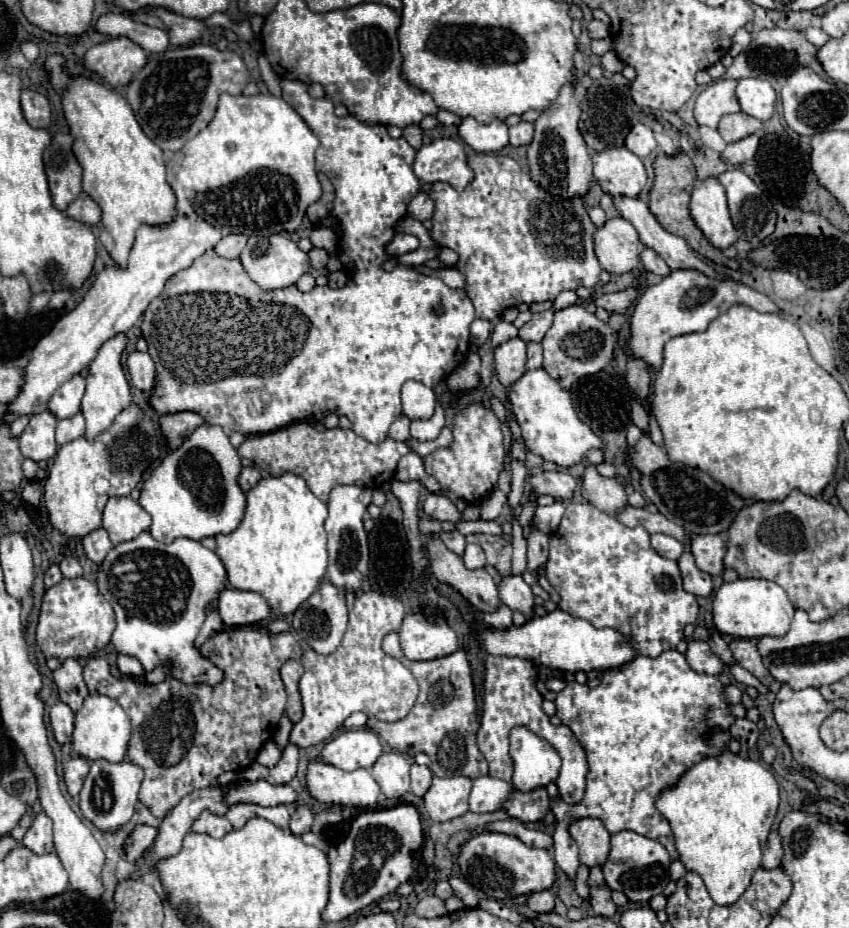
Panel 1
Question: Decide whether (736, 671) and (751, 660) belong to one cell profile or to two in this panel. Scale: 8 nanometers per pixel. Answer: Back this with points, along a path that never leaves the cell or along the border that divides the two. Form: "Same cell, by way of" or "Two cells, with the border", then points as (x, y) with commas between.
Two cells, with the border (736, 663), (739, 664), (741, 667), (747, 669), (747, 671), (750, 671), (757, 679), (759, 679), (759, 681), (768, 689), (768, 691)

